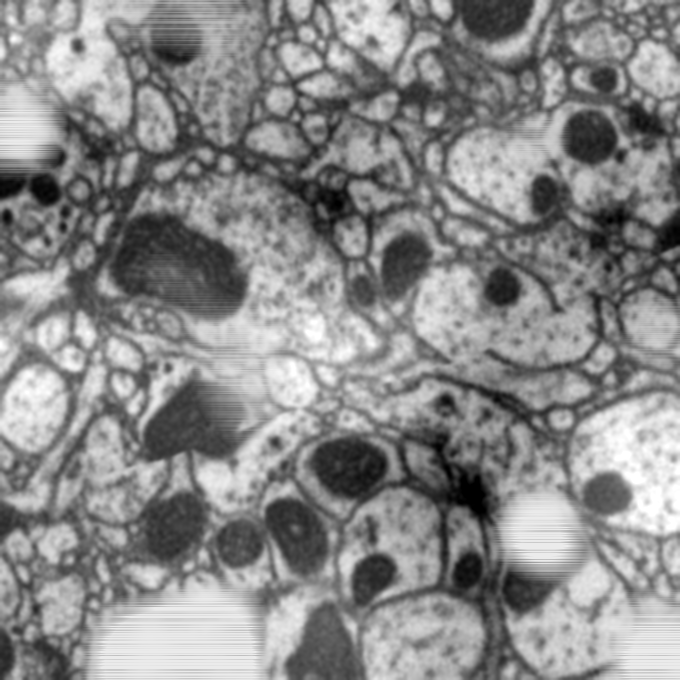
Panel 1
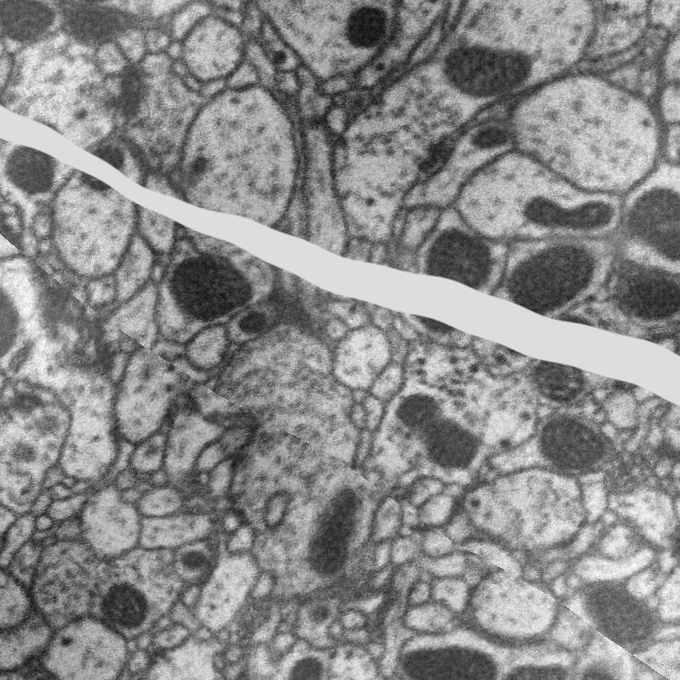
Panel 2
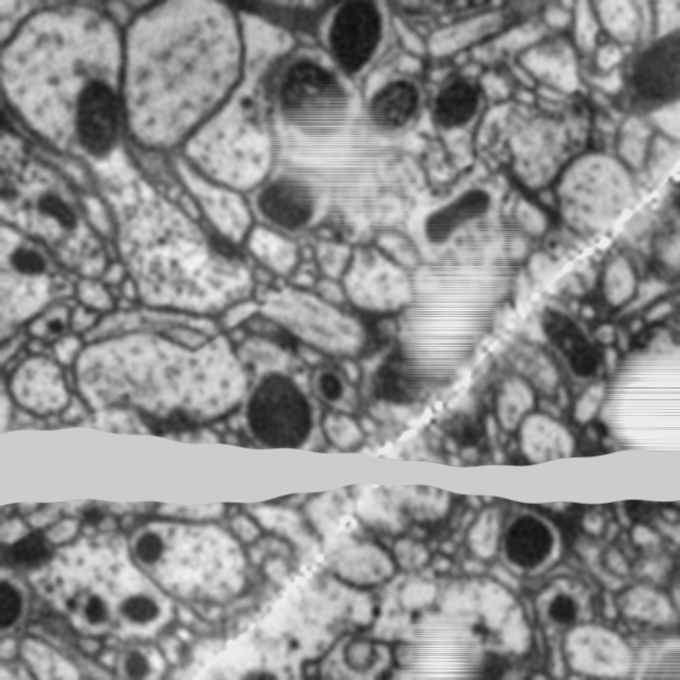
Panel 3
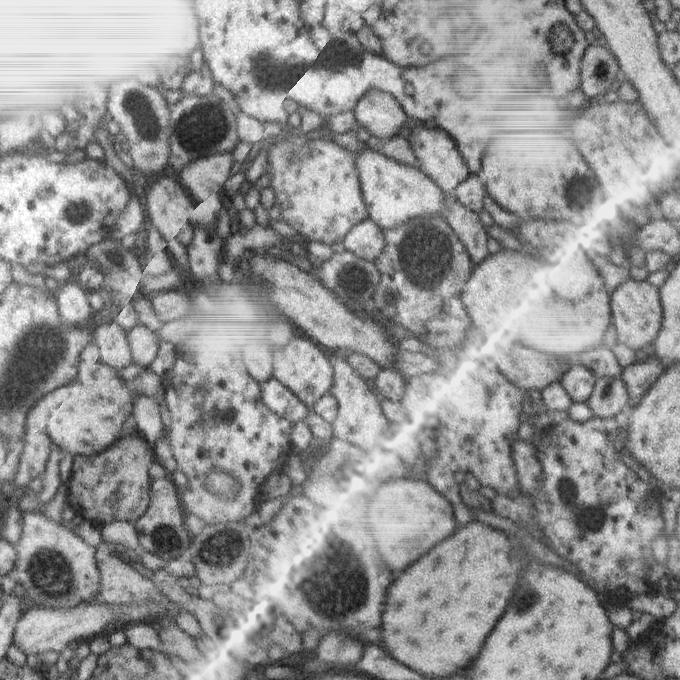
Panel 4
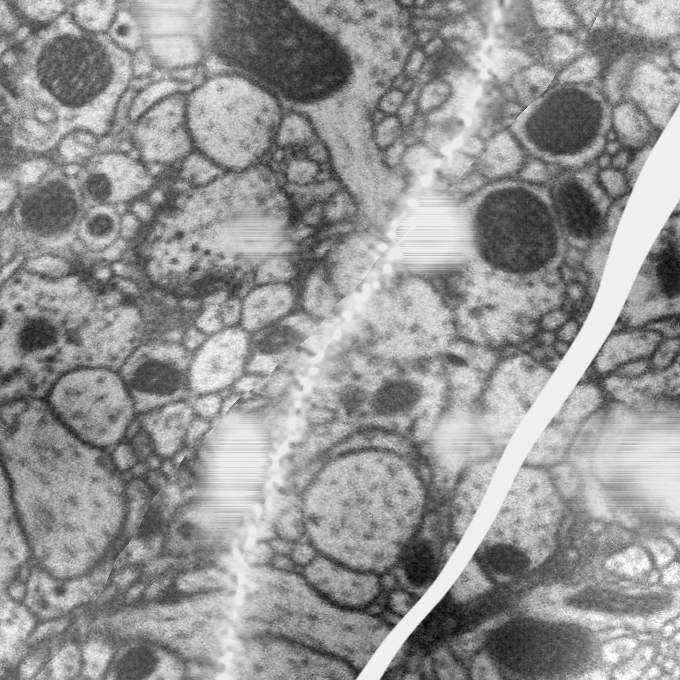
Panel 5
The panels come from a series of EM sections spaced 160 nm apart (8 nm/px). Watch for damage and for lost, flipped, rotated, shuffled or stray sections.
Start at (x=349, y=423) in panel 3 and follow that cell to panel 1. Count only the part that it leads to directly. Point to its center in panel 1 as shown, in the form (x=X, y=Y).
(x=351, y=235)

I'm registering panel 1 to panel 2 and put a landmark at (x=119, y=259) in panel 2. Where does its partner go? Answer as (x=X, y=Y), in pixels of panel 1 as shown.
(x=463, y=186)

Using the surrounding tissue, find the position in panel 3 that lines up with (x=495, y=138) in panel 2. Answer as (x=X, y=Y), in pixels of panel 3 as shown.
(x=170, y=142)

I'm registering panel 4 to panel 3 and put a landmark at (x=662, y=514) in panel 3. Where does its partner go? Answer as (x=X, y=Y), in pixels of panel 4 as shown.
(x=63, y=136)

